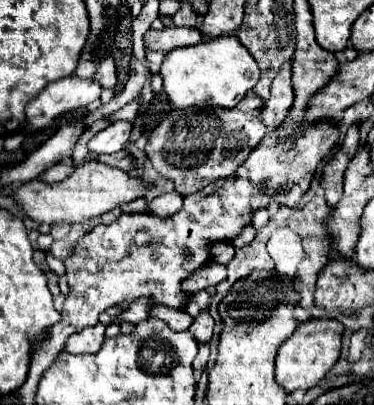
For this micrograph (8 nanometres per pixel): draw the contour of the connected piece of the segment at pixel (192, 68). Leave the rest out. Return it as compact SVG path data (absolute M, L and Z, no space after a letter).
M221 35L217 39L207 39L193 47L173 49L165 55L161 65L163 89L175 107L189 105L237 105L249 89L259 81L259 67L245 45L235 35Z

